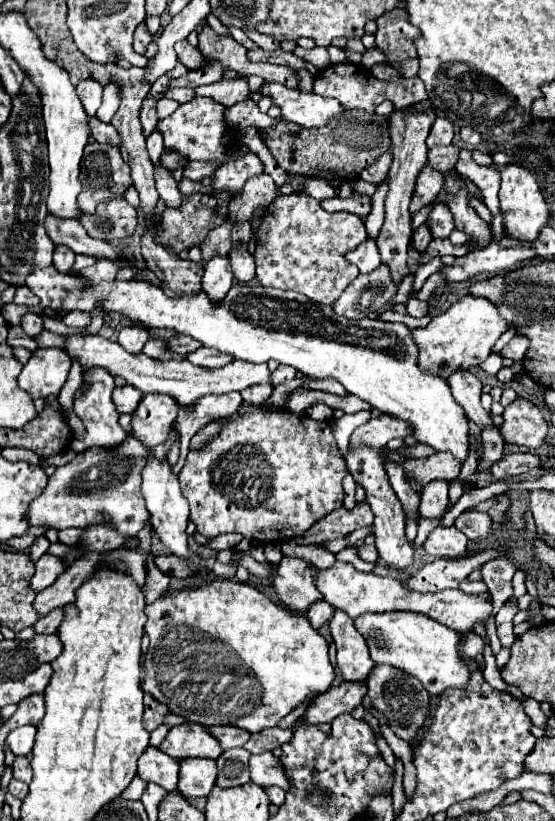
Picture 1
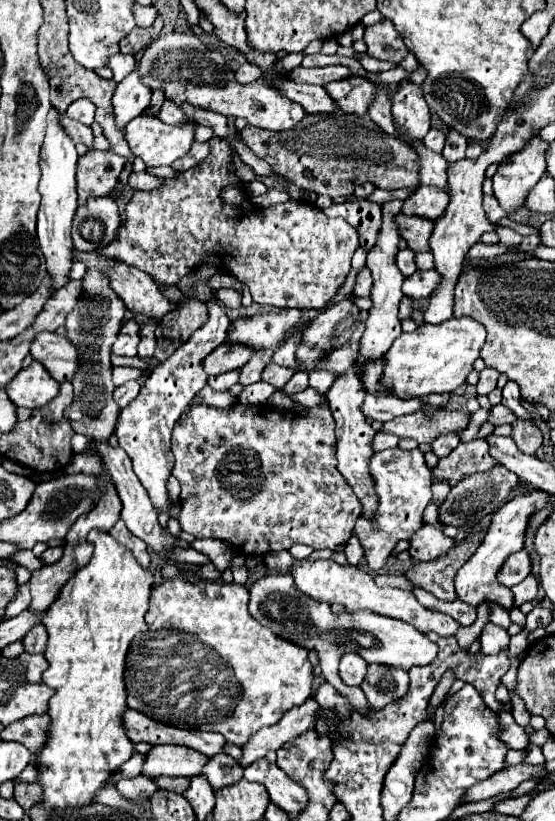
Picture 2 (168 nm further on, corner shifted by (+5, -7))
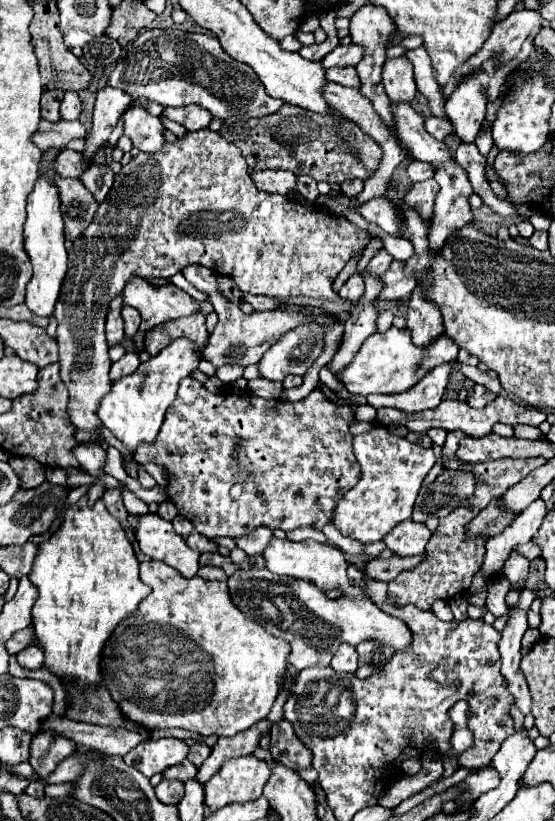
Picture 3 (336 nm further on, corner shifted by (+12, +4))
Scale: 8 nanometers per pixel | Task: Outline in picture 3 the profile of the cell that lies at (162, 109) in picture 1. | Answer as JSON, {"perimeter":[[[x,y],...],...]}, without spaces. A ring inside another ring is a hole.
{"perimeter":[[[182,106],[182,108],[166,108],[164,116],[182,124],[186,130],[200,130],[200,128],[208,128],[208,124],[212,122],[212,114],[208,114],[208,110],[200,108],[200,106]]]}

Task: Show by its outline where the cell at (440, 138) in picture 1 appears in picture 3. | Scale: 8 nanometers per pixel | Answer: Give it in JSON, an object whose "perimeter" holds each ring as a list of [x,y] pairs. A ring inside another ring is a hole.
{"perimeter":[[[444,116],[444,118],[426,118],[426,132],[430,136],[434,136],[436,140],[444,140],[446,136],[450,136],[454,132],[452,122]]]}

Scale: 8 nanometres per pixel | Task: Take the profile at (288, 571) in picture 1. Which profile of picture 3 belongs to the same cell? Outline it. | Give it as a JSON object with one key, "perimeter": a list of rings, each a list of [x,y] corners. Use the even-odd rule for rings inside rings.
{"perimeter":[[[236,570],[228,580],[230,598],[236,608],[240,608],[256,624],[264,626],[274,636],[290,642],[292,650],[288,656],[290,668],[304,670],[308,666],[328,666],[336,648],[342,642],[356,647],[362,640],[378,640],[382,644],[394,646],[396,650],[406,650],[412,642],[408,626],[400,618],[384,614],[368,598],[328,598],[312,582],[298,578],[280,578],[268,570]]]}

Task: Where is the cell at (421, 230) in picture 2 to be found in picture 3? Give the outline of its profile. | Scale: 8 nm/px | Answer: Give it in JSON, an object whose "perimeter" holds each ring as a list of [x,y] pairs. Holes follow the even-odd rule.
{"perimeter":[[[372,198],[372,200],[364,202],[362,206],[358,206],[356,212],[366,222],[376,224],[384,232],[388,232],[392,236],[400,236],[400,224],[402,224],[400,210],[392,202],[388,202],[386,198]]]}

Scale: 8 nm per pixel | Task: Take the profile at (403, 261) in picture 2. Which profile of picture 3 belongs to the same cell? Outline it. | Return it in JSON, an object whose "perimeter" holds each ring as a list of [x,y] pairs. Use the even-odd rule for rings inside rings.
{"perimeter":[[[382,248],[382,250],[378,250],[378,254],[368,262],[366,272],[368,272],[368,274],[376,274],[376,276],[380,276],[384,270],[388,270],[390,262],[392,262],[392,256]]]}

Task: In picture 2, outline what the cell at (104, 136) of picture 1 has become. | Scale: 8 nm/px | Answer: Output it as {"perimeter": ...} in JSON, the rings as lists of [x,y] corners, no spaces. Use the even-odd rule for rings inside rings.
{"perimeter":[[[63,113],[63,117],[61,117],[61,121],[63,121],[63,127],[67,129],[67,133],[71,135],[71,139],[75,141],[75,143],[83,143],[83,145],[87,145],[87,147],[93,147],[93,129],[91,127],[87,127],[87,125],[83,125],[83,123],[79,123],[79,121],[73,121],[73,119],[69,119],[65,113]]]}

